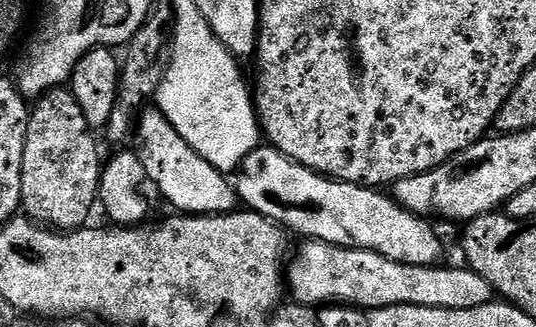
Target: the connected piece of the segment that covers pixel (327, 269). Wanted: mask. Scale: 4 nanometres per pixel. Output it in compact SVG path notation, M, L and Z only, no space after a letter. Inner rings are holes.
M308 240L296 254L292 263L286 266L286 286L292 289L291 297L295 301L313 308L319 302L353 302L353 307L365 310L381 310L387 306L425 306L426 308L446 308L461 310L462 308L482 308L493 301L494 291L491 284L478 272L469 270L463 265L444 266L411 266L390 260L373 250L351 250L345 246L331 246L325 242Z

